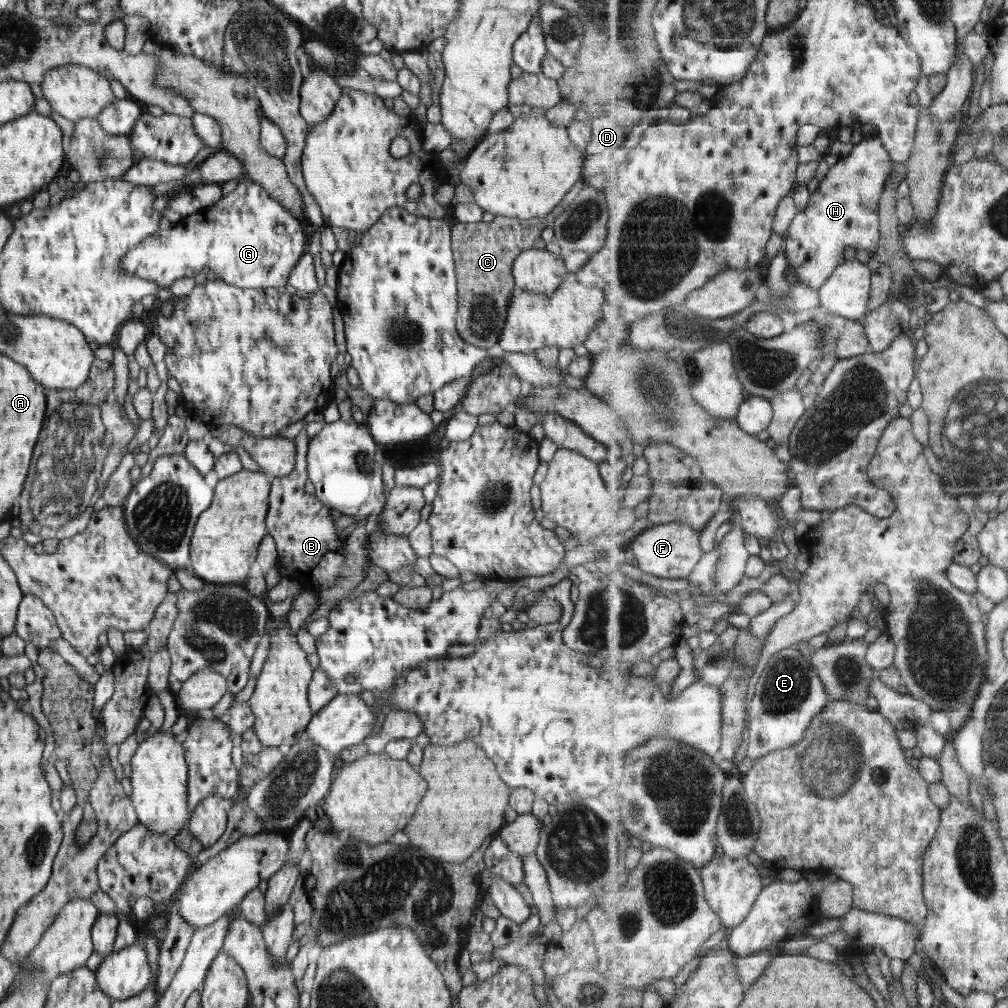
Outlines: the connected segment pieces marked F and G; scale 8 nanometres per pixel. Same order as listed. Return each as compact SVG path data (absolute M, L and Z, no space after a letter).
M671 522L653 525L637 531L631 531L621 542L618 549L629 559L632 565L637 565L645 572L650 572L664 579L690 579L707 553L702 548L702 531L692 524Z
M240 180L238 188L232 190L232 192L225 194L220 201L212 206L203 207L195 214L182 218L177 224L173 224L170 229L158 229L155 234L148 236L145 240L142 240L141 244L138 244L126 257L122 258L122 265L120 269L128 275L136 275L143 279L156 282L160 288L170 288L175 280L184 277L194 277L199 272L209 270L214 271L218 279L222 279L230 285L240 288L268 288L279 286L285 286L288 283L288 279L292 269L298 264L300 257L303 256L304 246L306 246L306 234L302 229L302 223L274 197L270 197L266 189L260 184L254 184L252 180Z

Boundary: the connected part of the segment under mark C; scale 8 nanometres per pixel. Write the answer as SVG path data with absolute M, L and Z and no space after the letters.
M498 215L491 222L451 225L451 250L457 278L456 330L464 341L495 349L508 313L508 301L516 289L512 265L524 251L534 247L540 232L550 226L546 217L518 219Z

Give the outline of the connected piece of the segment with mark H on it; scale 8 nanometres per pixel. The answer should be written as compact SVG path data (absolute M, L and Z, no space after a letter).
M881 136L871 140L863 139L846 159L839 158L839 162L831 168L828 176L820 183L818 193L812 197L810 206L800 211L786 236L787 248L785 251L807 286L820 291L837 268L845 264L848 246L865 249L873 258L876 258L883 235L880 200L884 196L886 182L893 176L895 165L896 160L892 157Z

